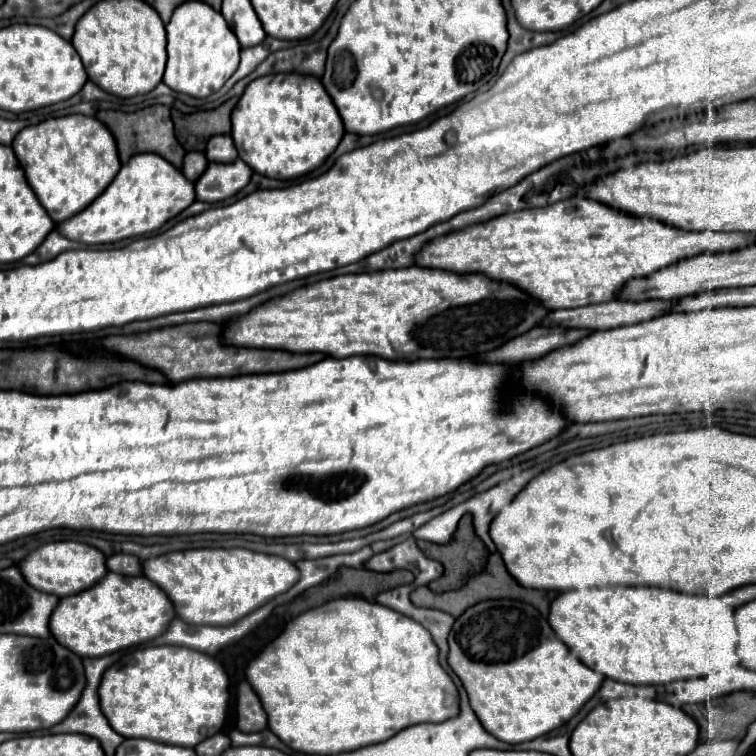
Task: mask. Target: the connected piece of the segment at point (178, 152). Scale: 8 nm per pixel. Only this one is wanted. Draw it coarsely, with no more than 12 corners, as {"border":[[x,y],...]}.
{"border":[[170,108],[132,114],[100,110],[122,164],[156,152],[182,168],[186,150],[174,136]]}

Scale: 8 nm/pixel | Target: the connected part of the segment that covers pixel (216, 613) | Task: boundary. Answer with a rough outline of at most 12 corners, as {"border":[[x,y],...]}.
{"border":[[200,548],[144,560],[188,624],[228,626],[292,588],[280,556]]}

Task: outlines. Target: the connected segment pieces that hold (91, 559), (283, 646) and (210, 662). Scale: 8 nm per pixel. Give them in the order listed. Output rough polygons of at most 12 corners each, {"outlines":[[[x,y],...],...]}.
{"outlines":[[[48,542],[16,566],[58,598],[106,576],[106,556],[82,542]],[[364,598],[246,666],[268,728],[338,754],[444,722],[424,626]],[[144,646],[102,674],[124,738],[194,748],[226,720],[208,654]]]}

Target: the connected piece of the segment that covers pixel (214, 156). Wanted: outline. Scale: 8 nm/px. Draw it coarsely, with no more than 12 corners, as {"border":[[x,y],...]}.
{"border":[[230,134],[212,136],[208,162],[234,162],[238,150]]}

